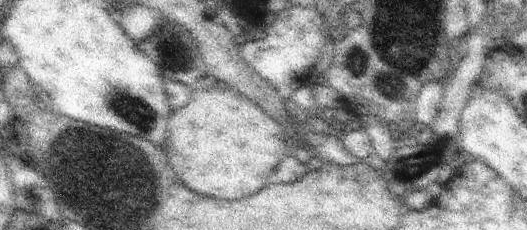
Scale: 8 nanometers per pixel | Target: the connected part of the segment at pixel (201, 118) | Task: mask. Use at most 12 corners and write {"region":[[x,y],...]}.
{"region":[[196,86],[169,121],[191,191],[255,195],[291,154],[234,88]]}

